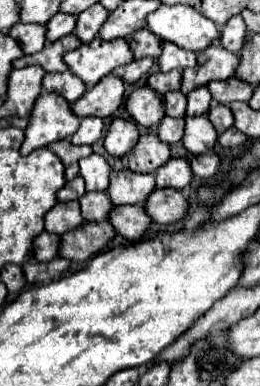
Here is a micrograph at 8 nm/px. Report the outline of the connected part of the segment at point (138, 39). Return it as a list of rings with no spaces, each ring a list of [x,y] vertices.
[[[143,27],[143,29],[135,31],[131,35],[131,39],[127,37],[127,43],[129,43],[135,59],[141,59],[141,57],[153,57],[155,59],[155,55],[159,55],[161,39],[155,33],[151,33],[147,27]]]

